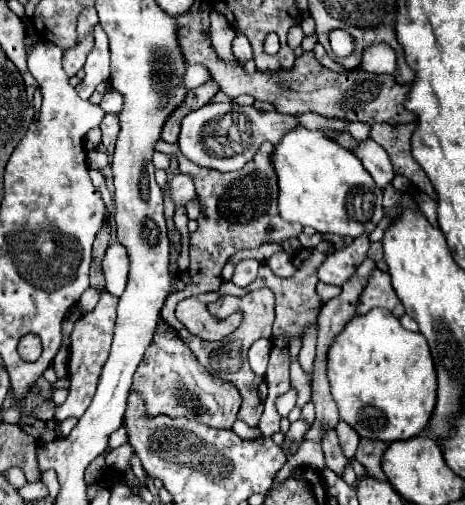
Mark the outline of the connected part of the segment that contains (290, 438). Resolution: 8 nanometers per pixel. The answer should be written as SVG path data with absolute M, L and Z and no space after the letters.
M301 418L297 422L293 422L291 428L289 428L289 432L287 432L287 438L285 438L285 448L289 448L291 442L303 442L303 436L305 436L305 432L309 428L311 428L311 424L305 422L305 420L301 420Z

